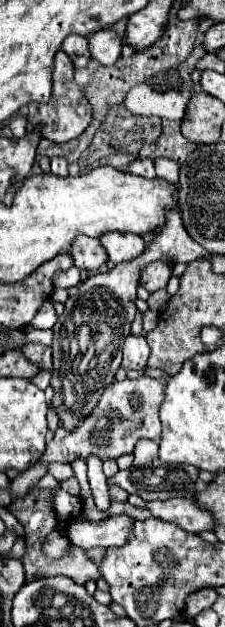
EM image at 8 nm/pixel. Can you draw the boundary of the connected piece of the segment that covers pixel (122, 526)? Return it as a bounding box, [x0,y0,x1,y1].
[65,515,133,549]

